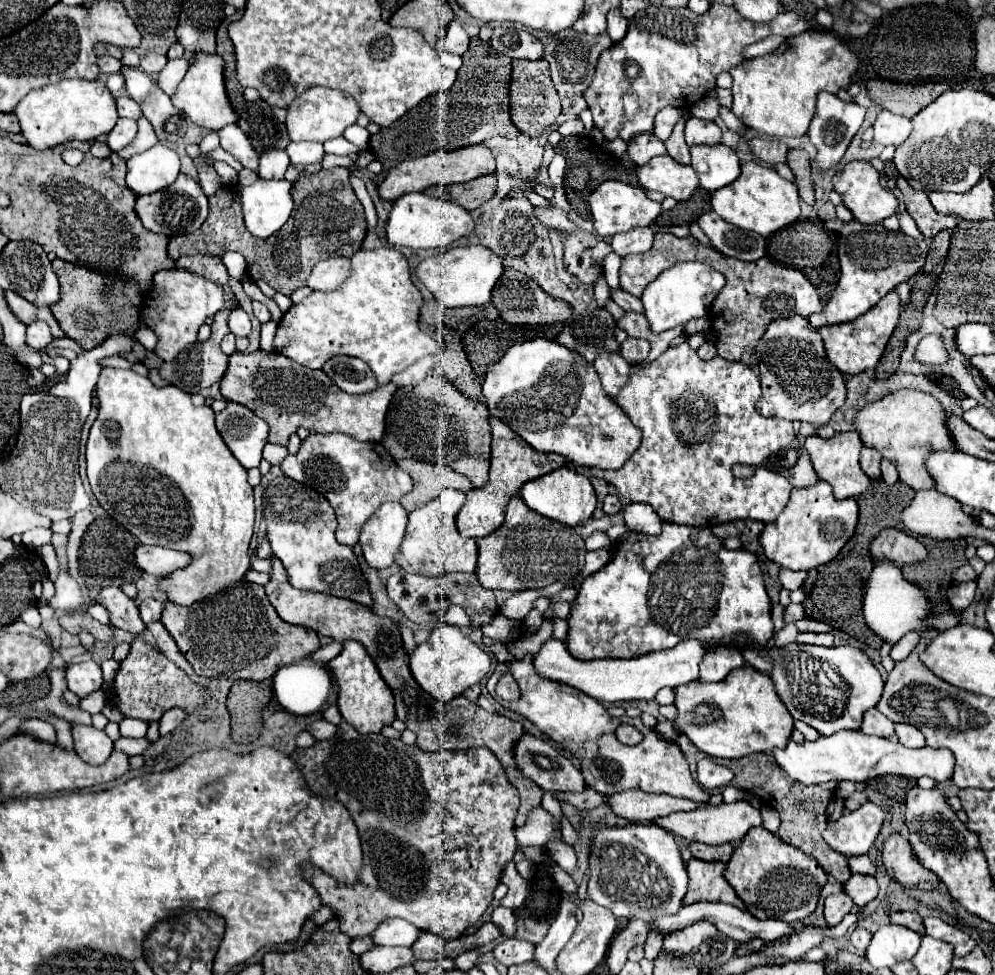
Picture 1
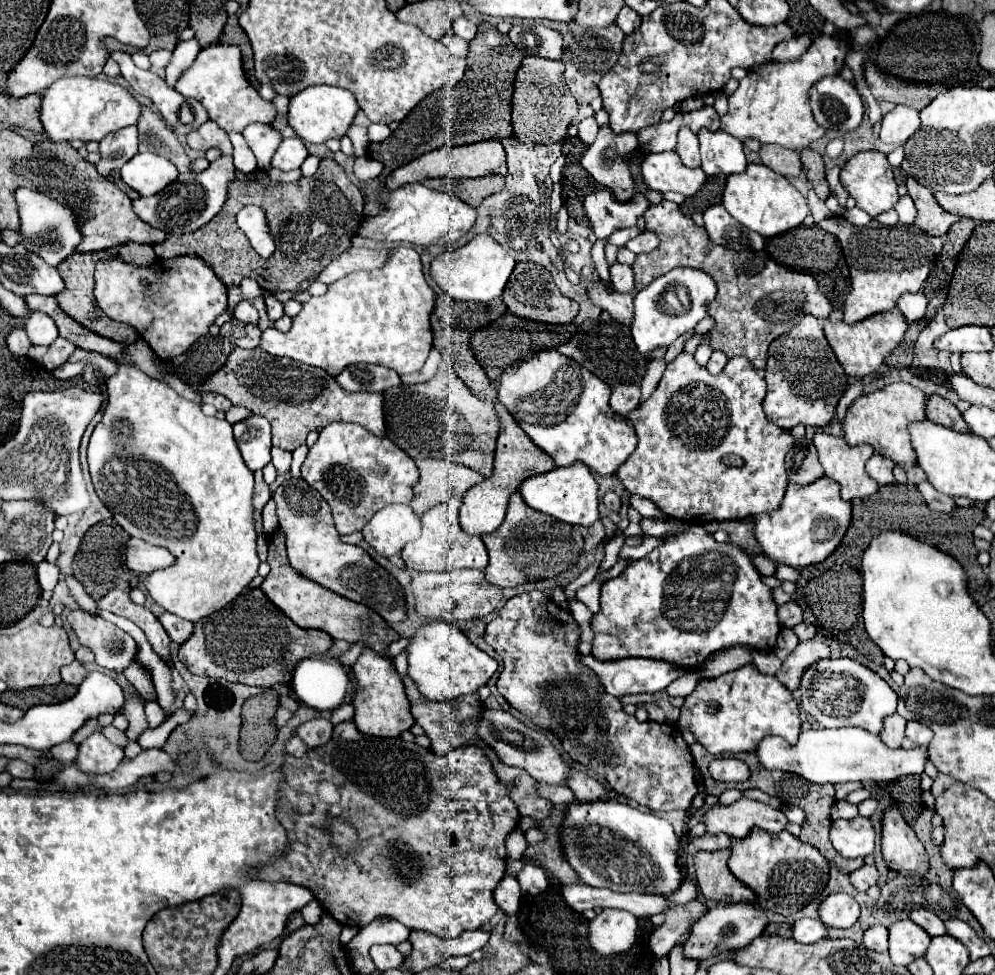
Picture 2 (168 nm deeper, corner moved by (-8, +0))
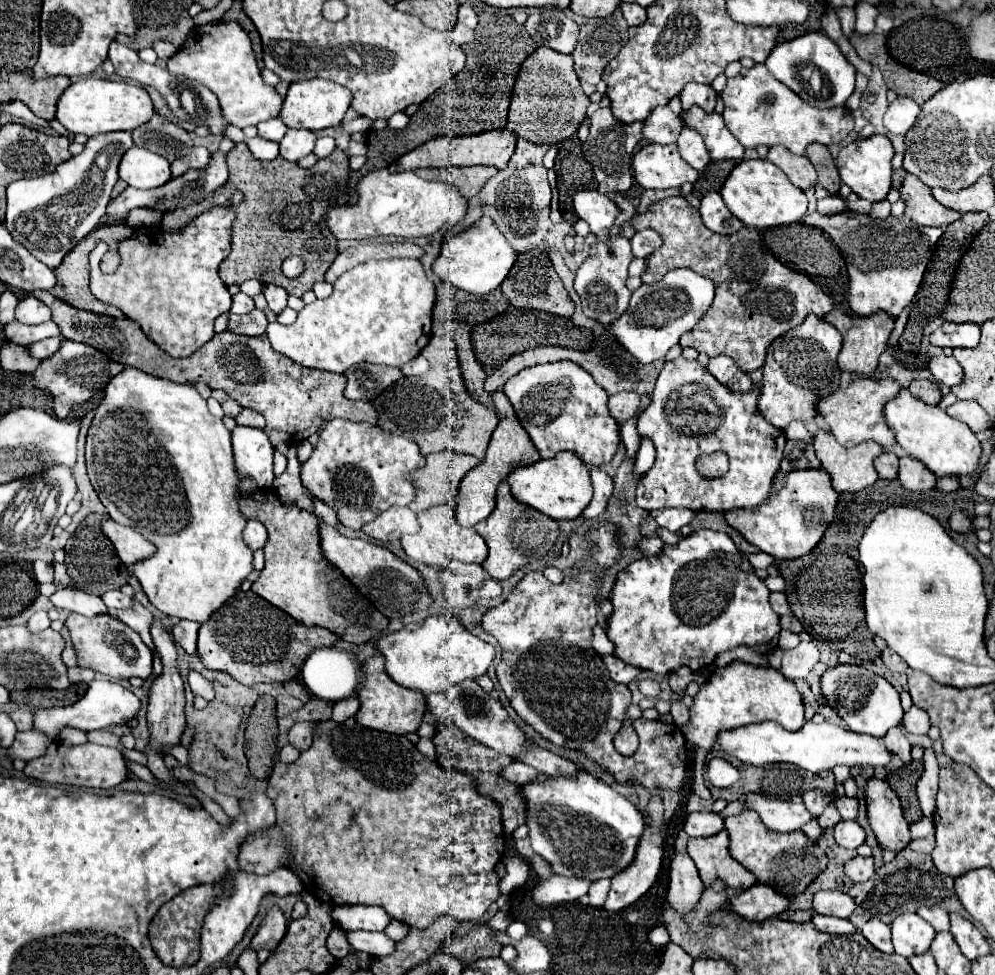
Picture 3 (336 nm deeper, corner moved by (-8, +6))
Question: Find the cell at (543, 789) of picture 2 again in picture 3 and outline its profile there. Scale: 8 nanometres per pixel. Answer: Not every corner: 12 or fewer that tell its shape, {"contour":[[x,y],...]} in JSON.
{"contour":[[512,761],[502,775],[522,785],[536,777],[536,769]]}

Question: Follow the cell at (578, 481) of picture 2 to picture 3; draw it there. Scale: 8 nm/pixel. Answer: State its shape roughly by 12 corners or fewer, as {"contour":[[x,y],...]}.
{"contour":[[572,451],[514,469],[514,499],[556,521],[592,499]]}

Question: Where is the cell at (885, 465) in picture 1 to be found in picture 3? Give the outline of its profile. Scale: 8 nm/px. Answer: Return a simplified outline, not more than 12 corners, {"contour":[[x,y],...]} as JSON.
{"contour":[[902,457],[900,483],[914,491],[936,489],[924,463]]}

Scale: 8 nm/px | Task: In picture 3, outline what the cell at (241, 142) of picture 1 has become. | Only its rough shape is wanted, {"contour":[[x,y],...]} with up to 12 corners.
{"contour":[[278,117],[258,123],[258,135],[280,141],[286,127]]}

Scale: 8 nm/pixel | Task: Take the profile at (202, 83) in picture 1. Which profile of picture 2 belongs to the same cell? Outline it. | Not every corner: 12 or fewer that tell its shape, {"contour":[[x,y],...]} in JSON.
{"contour":[[234,45],[202,49],[176,91],[224,131],[272,123]]}

